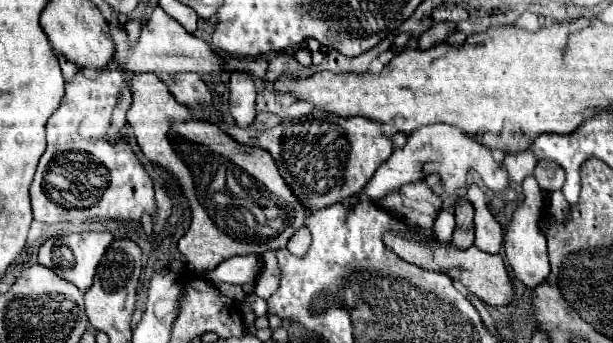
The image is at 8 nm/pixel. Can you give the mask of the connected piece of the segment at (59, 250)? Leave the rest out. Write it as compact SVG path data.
M84 231L84 233L68 233L64 237L50 237L42 243L38 249L38 263L50 267L54 273L58 273L62 279L68 279L74 283L80 291L86 291L92 285L94 271L106 251L106 247L112 243L114 235L104 231Z

